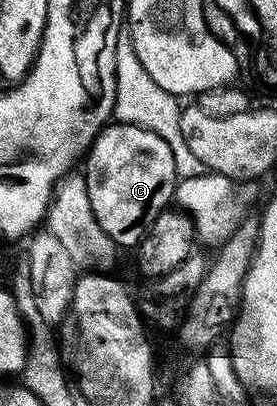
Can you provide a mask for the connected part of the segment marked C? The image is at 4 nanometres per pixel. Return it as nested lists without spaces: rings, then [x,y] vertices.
[[[106,124],[90,145],[83,161],[83,172],[87,183],[87,199],[91,199],[91,211],[95,211],[95,219],[103,231],[118,247],[136,246],[137,241],[145,233],[146,227],[174,200],[177,192],[177,168],[175,155],[171,155],[171,147],[159,135],[147,131],[138,125]]]

